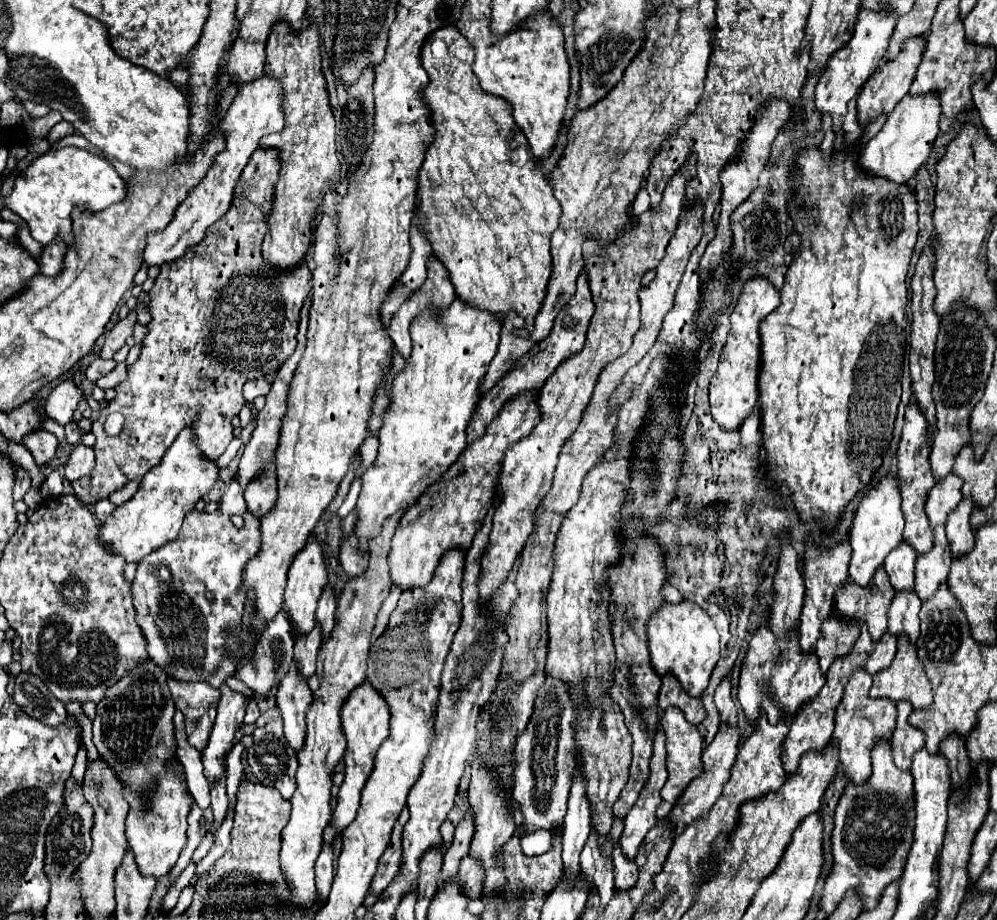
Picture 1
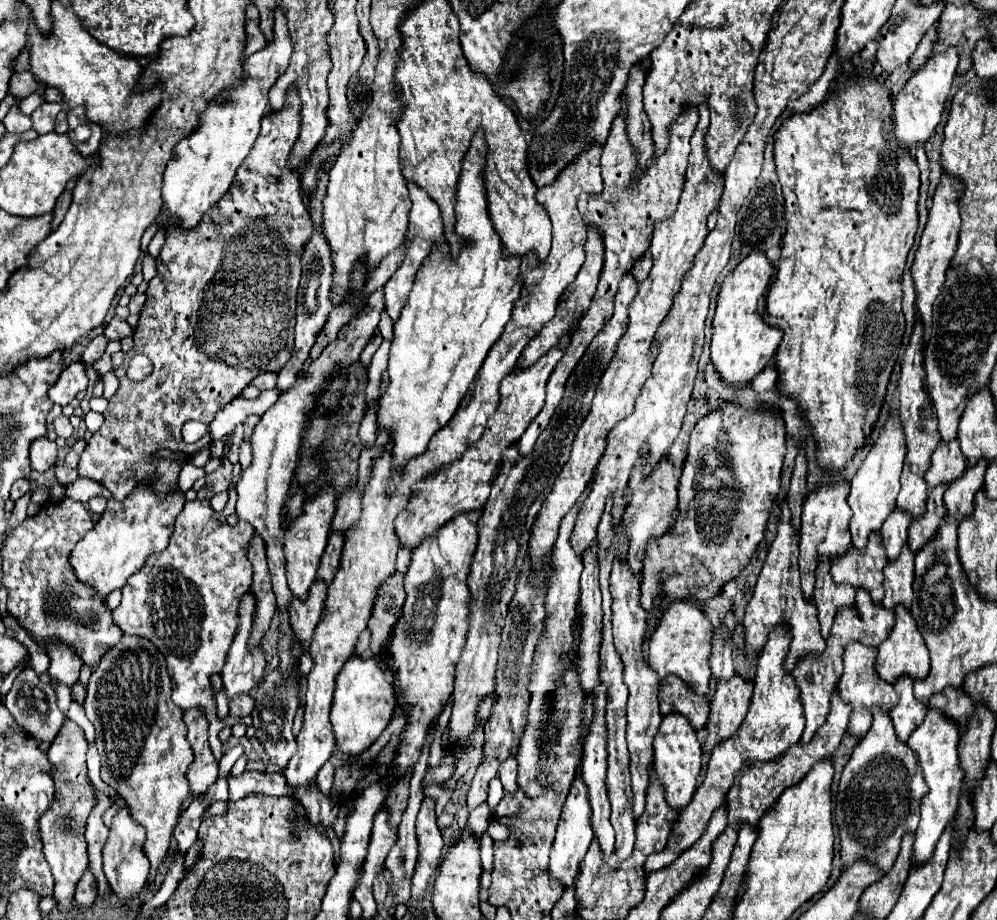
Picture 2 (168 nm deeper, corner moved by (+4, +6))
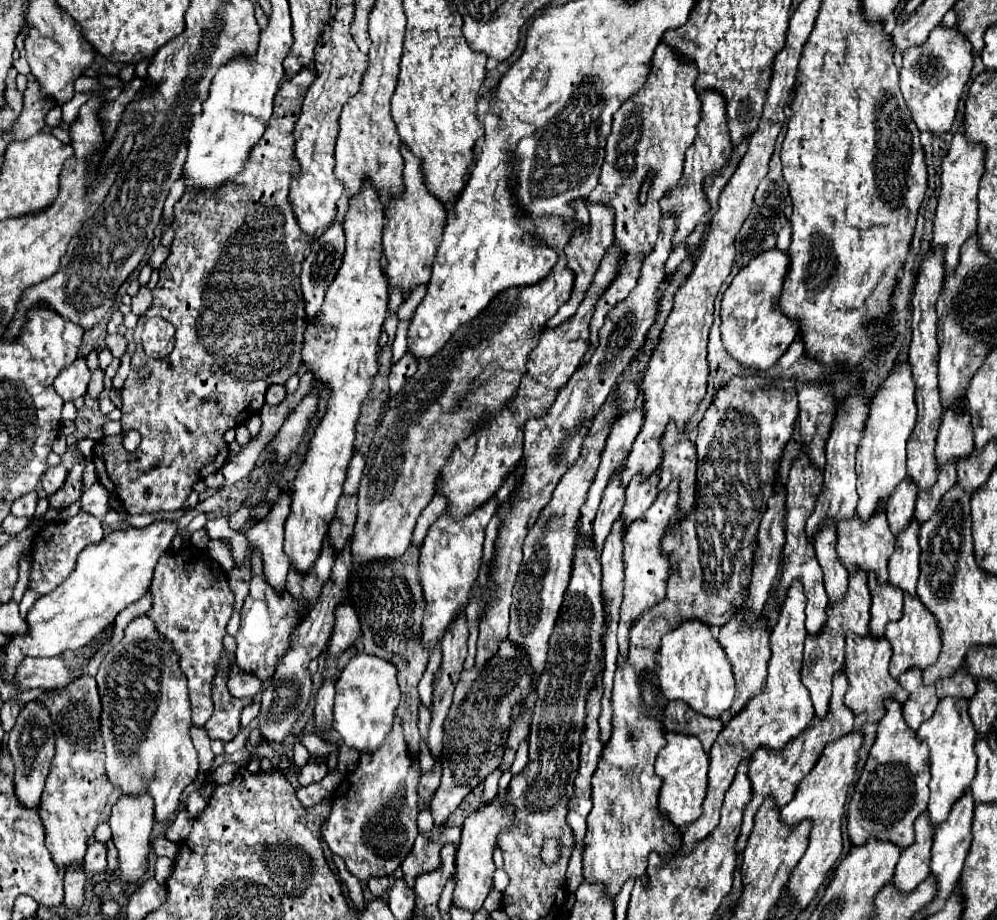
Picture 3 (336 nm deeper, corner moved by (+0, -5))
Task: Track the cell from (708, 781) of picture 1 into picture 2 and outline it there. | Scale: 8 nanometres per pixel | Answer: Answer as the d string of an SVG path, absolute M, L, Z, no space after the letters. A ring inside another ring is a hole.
M737 674L731 680L719 680L715 696L711 698L711 716L709 716L709 738L703 744L703 752L711 756L713 748L737 732L741 720L747 714L753 694L753 684L745 682Z

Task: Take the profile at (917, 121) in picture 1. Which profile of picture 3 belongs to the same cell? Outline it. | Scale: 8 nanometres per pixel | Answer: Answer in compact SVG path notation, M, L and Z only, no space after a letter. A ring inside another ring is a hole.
M937 25L921 47L911 47L903 53L901 67L901 93L911 109L913 121L919 131L941 133L949 131L957 115L961 93L973 69L973 45L957 27Z

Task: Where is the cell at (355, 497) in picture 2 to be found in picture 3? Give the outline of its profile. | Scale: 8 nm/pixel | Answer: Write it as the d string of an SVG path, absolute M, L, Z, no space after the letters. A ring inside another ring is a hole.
M355 451L351 463L349 463L349 469L347 469L347 479L345 479L345 493L353 495L357 493L359 489L359 481L361 481L361 473L363 473L363 467L365 467L365 455L361 451Z

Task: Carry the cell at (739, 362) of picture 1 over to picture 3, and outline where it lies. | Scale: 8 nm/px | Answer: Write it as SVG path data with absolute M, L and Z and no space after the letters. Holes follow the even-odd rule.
M777 247L763 251L751 259L733 279L721 301L721 337L725 349L741 363L755 369L769 369L787 351L797 335L797 323L781 315L777 299L781 297L781 283L789 273L789 255Z

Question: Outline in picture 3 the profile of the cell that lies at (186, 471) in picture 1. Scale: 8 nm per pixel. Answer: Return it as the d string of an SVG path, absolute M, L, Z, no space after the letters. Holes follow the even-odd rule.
M157 521L151 523L147 527L135 529L123 529L123 531L115 531L111 535L107 535L101 543L97 545L89 545L87 549L81 551L81 555L77 557L77 567L75 571L51 593L43 595L41 599L37 599L37 603L29 609L27 613L27 633L25 635L9 635L9 641L3 645L5 651L5 671L3 671L3 681L15 685L15 671L21 665L21 661L25 657L55 657L61 655L67 649L81 649L85 645L89 645L105 627L109 627L115 617L133 601L139 601L147 587L151 585L153 579L153 569L159 561L159 557L169 549L173 537L177 535L177 525L171 521Z

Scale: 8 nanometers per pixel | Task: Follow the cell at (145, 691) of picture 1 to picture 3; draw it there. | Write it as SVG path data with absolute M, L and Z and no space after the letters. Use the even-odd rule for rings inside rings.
M137 617L125 627L121 643L117 643L101 661L95 675L101 693L101 735L105 739L105 769L109 779L121 787L125 795L149 793L155 799L155 819L165 823L177 811L183 789L197 779L199 761L189 737L191 705L187 679L179 667L179 655L173 645L155 629L149 617Z

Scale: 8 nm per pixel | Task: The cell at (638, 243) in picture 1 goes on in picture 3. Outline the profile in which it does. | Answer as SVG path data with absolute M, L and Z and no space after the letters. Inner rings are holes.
M661 41L647 81L619 107L617 115L613 115L613 131L609 133L605 145L605 163L601 167L599 183L589 195L589 201L615 209L615 241L625 251L625 259L615 281L597 301L591 321L591 349L585 359L589 359L591 351L597 347L597 333L607 311L615 303L623 301L637 285L641 263L649 251L653 251L653 243L657 241L661 219L659 199L677 185L683 171L685 151L689 143L693 143L697 135L697 123L701 121L701 101L695 93L695 79L697 67L693 67L693 63L681 63L681 59L677 59L677 51L669 51L665 41ZM651 169L657 171L657 177L649 189L647 203L641 205L637 199L639 189Z

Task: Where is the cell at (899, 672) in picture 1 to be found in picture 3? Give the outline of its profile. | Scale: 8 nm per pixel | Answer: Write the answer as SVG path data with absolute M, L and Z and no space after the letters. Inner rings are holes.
M905 595L903 617L897 623L889 623L889 627L885 629L885 637L891 641L893 647L889 673L895 679L911 667L925 669L927 665L935 663L941 651L941 633L937 631L937 619L933 619L933 615L925 611L925 605L921 603L921 599L917 599L917 595Z

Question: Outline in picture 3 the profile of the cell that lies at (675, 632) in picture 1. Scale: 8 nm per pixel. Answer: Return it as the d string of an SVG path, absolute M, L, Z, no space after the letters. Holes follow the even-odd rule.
M687 619L687 623L681 623L661 639L657 679L667 701L683 701L705 717L721 717L733 703L735 679L729 667L729 657L711 635L709 627L697 619Z

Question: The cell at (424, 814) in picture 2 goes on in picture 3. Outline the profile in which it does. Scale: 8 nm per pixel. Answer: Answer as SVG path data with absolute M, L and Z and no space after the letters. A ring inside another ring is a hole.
M503 639L497 653L483 667L473 667L471 671L461 673L453 705L443 723L443 777L431 799L435 825L443 825L473 787L485 781L485 777L501 765L513 703L521 703L521 699L531 695L529 683L533 683L529 659L525 659L525 651L515 647L515 643L509 643L509 639Z

